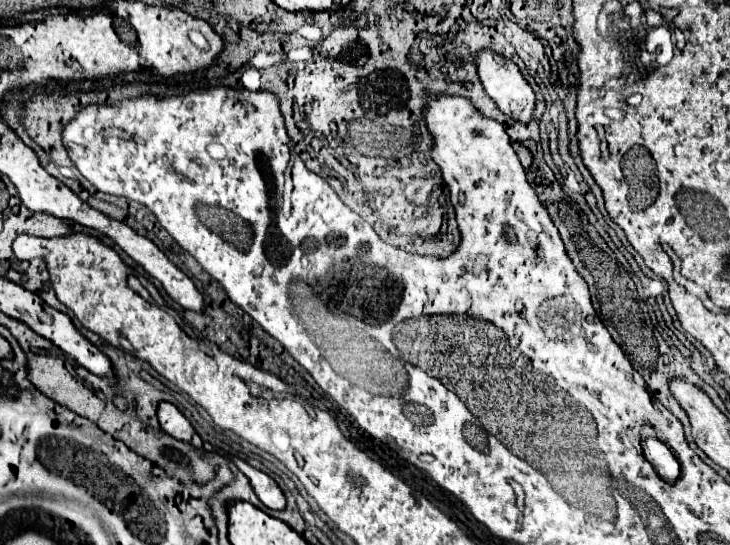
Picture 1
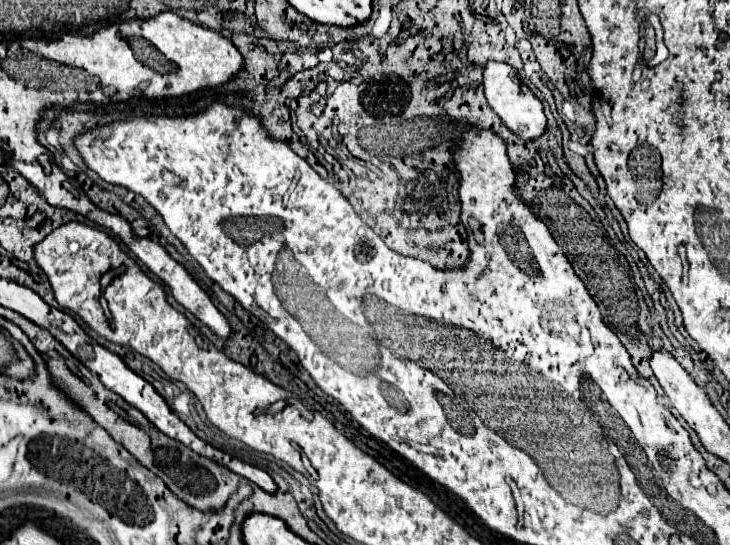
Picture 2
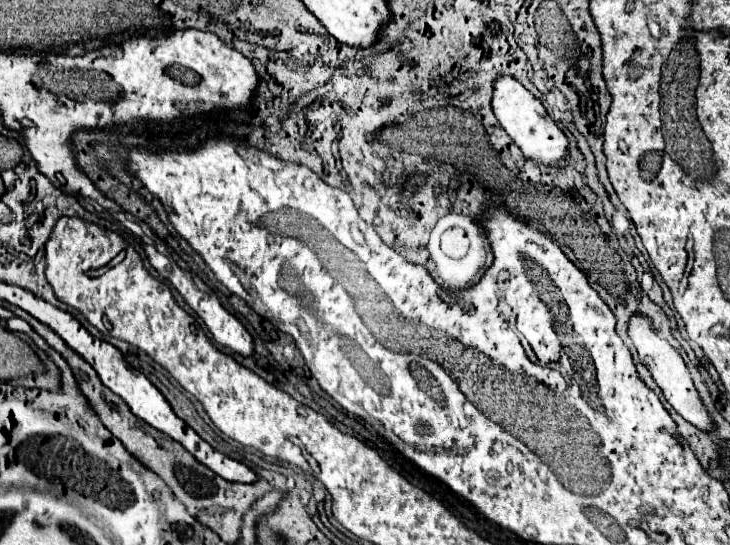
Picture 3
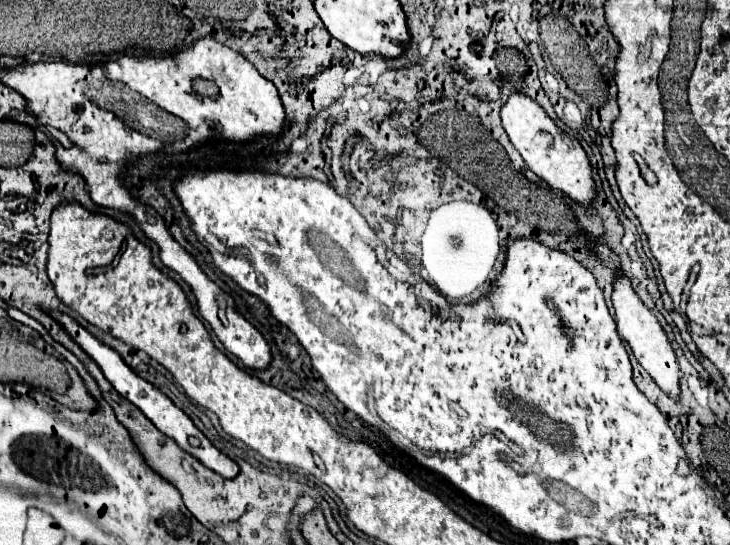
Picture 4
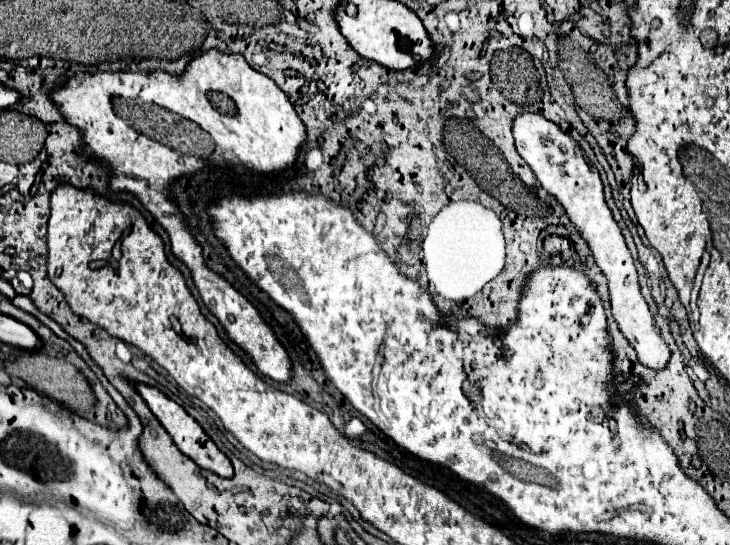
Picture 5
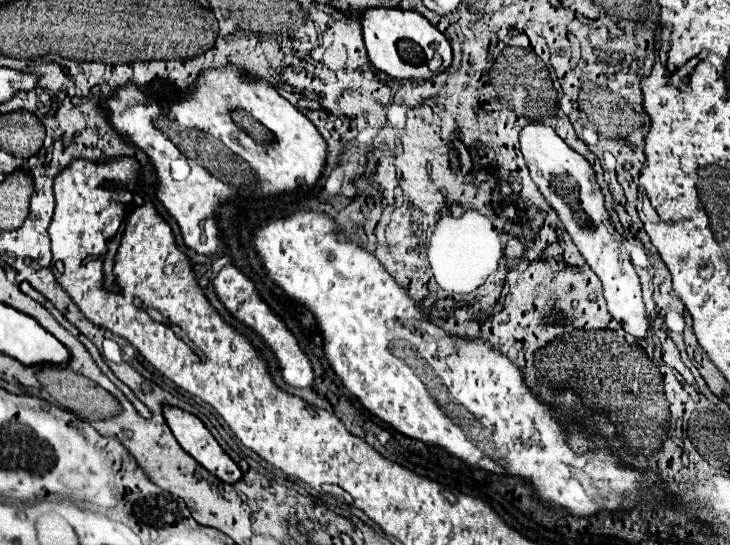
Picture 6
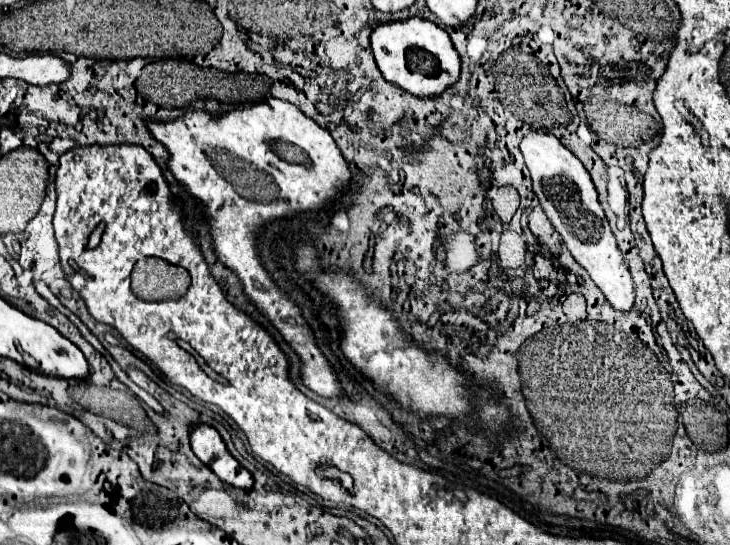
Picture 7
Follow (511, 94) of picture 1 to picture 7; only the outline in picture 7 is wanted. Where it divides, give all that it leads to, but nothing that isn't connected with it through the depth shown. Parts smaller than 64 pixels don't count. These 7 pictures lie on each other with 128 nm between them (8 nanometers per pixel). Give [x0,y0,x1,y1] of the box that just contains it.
[520,132,634,312]

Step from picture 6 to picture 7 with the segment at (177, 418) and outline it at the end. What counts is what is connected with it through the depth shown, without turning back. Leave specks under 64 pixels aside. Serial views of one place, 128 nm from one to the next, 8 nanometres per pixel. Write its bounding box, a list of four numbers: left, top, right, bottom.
[190,424,252,490]

